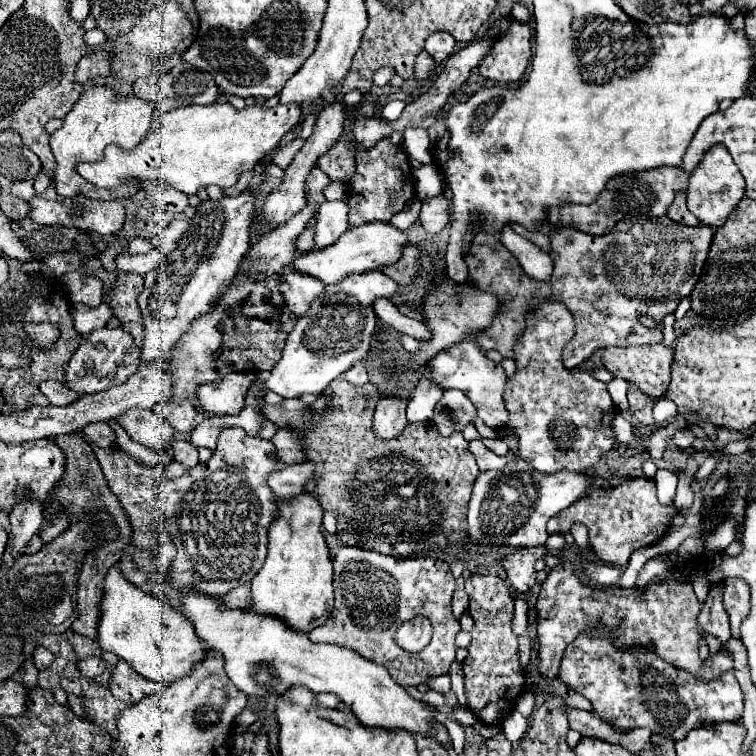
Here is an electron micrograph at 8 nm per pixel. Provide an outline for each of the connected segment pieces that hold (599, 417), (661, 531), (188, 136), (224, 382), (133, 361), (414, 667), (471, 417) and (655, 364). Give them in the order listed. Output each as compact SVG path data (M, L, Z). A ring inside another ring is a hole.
M546 300L544 304L540 304L540 308L536 308L532 312L532 316L528 314L526 322L528 322L528 328L516 344L516 360L514 362L516 362L518 370L516 370L514 378L508 380L506 390L504 390L504 404L508 408L506 428L510 428L514 434L518 434L518 440L520 440L518 454L510 452L508 456L496 456L492 450L488 450L484 446L484 442L480 438L470 442L470 450L474 452L474 458L480 466L480 470L490 470L490 468L500 470L506 464L524 460L526 464L532 464L532 468L542 474L556 474L560 470L588 472L616 444L616 434L614 434L612 424L614 424L614 418L618 416L618 408L614 406L604 382L596 380L590 372L564 368L562 348L574 336L574 322L562 302Z
M628 478L614 488L598 488L590 496L552 516L548 522L548 532L568 532L572 522L582 522L588 526L590 546L596 556L606 564L626 566L634 550L658 542L670 530L674 514L674 506L662 506L658 502L656 482L652 478Z
M216 102L210 106L184 106L172 112L166 112L158 120L158 128L150 130L148 136L132 150L122 150L120 146L108 146L106 156L100 162L80 162L76 164L76 172L90 184L98 188L114 188L120 184L138 184L144 188L146 184L170 184L172 188L184 192L184 194L198 194L210 184L216 184L220 188L230 188L236 184L238 176L244 170L254 170L258 160L274 150L280 142L280 138L292 130L300 122L300 108L296 104L278 104L274 108L262 108L262 106L246 106L244 110L236 110L228 102Z
M238 372L202 384L196 392L200 408L212 414L238 414L244 408L248 388L252 388L254 382L254 372Z
M102 328L92 332L88 338L82 338L78 350L72 354L66 368L66 386L78 394L98 394L124 384L140 364L140 348L128 332L122 328Z
M432 556L418 558L394 558L394 564L380 562L376 568L366 570L348 568L334 576L334 608L326 624L310 632L314 642L330 642L352 648L360 656L382 664L400 686L418 686L428 678L446 674L454 662L454 636L460 632L460 624L454 620L450 600L454 594L454 578L448 562ZM414 616L424 616L434 628L430 644L422 652L406 652L394 642L394 630Z
M446 390L440 400L440 410L434 414L434 424L442 436L450 436L454 432L462 432L466 424L476 420L476 406L464 392L460 390Z
M666 344L652 346L606 346L602 352L604 366L618 378L626 378L636 384L644 394L660 396L660 382L644 378L670 378L674 350Z

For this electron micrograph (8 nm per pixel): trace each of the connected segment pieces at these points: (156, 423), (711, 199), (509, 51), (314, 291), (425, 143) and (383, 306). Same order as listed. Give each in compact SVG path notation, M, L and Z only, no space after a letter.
M132 408L118 418L118 424L128 432L128 436L154 450L168 450L174 440L174 428L156 416L152 410Z
M714 144L710 148L710 152L706 152L702 156L700 164L694 168L694 172L690 176L690 184L688 184L688 190L686 190L688 208L702 224L720 226L720 224L726 222L726 218L736 208L736 204L742 200L744 188L746 188L744 178L742 178L738 166L734 164L730 152L726 150L726 146L724 144Z
M510 20L504 34L492 42L492 48L478 66L482 76L496 82L516 82L524 74L532 56L532 24Z
M290 266L282 270L280 292L284 296L286 308L290 308L290 312L294 312L296 316L304 316L312 300L316 300L316 296L320 296L322 290L324 290L324 284L320 284L320 280L308 274L300 274Z
M406 128L402 146L404 148L432 148L432 142L428 138L428 130L424 130L424 128Z
M388 298L376 300L374 312L376 312L376 316L378 316L384 324L388 324L390 328L394 328L394 330L398 330L398 332L402 332L402 334L408 334L408 336L412 336L412 338L428 338L428 336L430 336L430 332L426 330L426 326L424 326L422 322L404 316L404 314L396 308L396 304L394 304L392 300L388 300Z

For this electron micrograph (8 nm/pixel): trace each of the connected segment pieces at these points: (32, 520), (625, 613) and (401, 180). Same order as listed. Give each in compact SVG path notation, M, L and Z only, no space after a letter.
M18 488L18 504L10 512L10 524L12 524L12 556L18 558L24 550L24 546L30 542L30 538L40 530L44 522L44 508L36 500L26 500L26 492Z
M560 564L556 568L550 568L548 578L544 580L540 594L538 594L538 670L546 678L558 676L560 658L566 650L566 646L584 632L584 626L596 626L600 620L612 630L616 648L622 646L652 646L652 650L664 658L666 662L698 672L700 662L700 638L704 638L698 630L698 612L702 610L702 604L692 584L660 584L650 582L644 592L636 588L618 588L608 586L600 588L596 584L584 584L580 582L578 574L570 564Z
M388 138L378 140L370 150L356 150L356 174L350 180L352 198L350 204L350 224L352 228L362 226L366 222L388 222L396 212L400 212L414 198L412 184L412 168L408 164L408 156L400 146L394 146Z

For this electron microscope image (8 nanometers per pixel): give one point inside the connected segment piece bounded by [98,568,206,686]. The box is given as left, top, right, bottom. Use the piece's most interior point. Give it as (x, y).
(144, 630)

